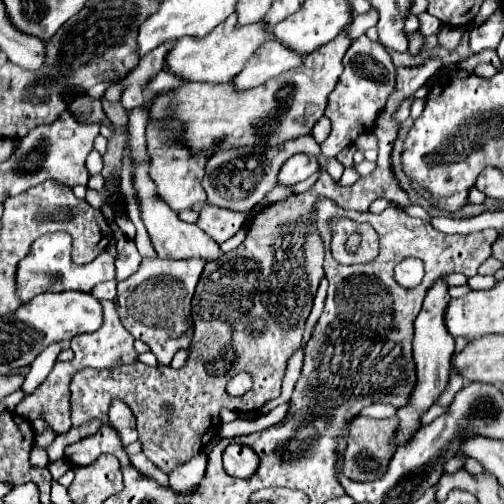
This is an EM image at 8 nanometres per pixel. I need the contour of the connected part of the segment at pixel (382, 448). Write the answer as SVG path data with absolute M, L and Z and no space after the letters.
M358 416L350 424L348 448L344 456L344 476L354 482L372 482L384 476L388 462L392 458L392 446L388 446L388 438L392 438L392 430L396 430L396 416L386 420L374 420L366 416Z

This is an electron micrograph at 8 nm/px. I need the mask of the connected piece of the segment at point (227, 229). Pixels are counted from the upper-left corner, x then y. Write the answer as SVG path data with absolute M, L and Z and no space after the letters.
M202 206L200 216L196 220L196 226L204 230L208 236L214 238L214 242L222 244L228 238L232 238L246 222L244 212L234 212L228 208L218 208L218 206Z

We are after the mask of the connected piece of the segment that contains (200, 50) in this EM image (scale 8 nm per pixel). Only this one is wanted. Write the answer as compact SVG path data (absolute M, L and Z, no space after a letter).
M232 14L226 22L216 26L212 30L212 34L208 34L208 38L202 38L200 42L192 42L192 38L178 38L176 44L166 54L166 68L168 68L170 74L174 74L174 76L178 76L178 78L182 78L186 82L228 84L242 70L244 62L248 62L248 58L252 56L252 50L256 50L256 46L260 46L260 42L266 42L270 36L272 36L272 32L264 30L262 22L260 24L252 24L252 26L236 26L236 14Z

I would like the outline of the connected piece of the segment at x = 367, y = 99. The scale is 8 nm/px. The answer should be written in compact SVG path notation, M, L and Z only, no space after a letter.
M360 36L354 40L354 44L348 48L348 54L344 56L344 74L340 76L340 82L336 84L336 90L328 96L326 116L332 122L330 136L320 144L322 154L326 158L336 158L336 154L352 146L354 140L368 128L374 126L380 110L384 110L388 96L392 94L396 86L396 68L392 64L390 54L380 42L372 42L368 36Z

